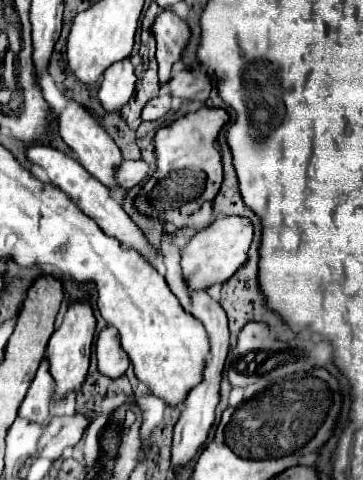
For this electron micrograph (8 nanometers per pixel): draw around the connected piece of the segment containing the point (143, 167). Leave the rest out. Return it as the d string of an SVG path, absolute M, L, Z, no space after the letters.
M135 160L135 162L123 162L121 168L117 170L117 180L123 188L133 188L137 184L141 184L149 174L149 164L143 160Z

